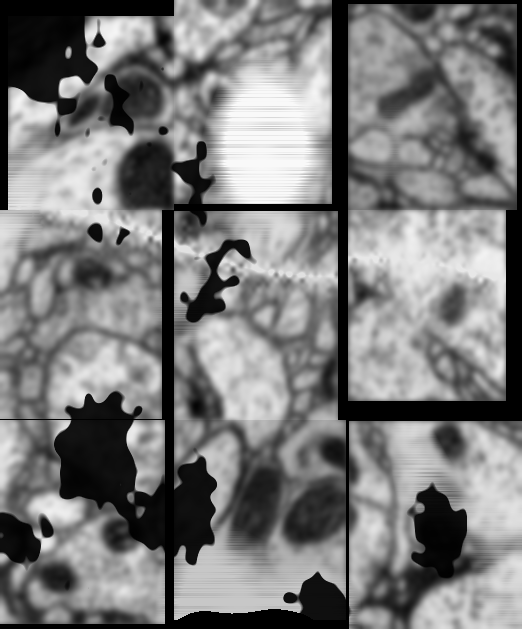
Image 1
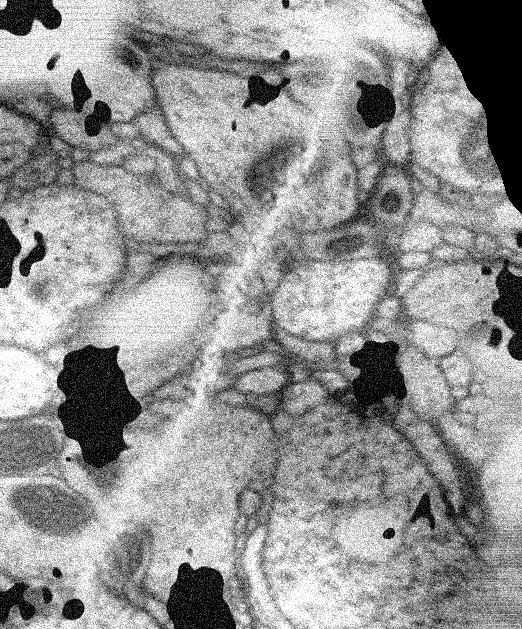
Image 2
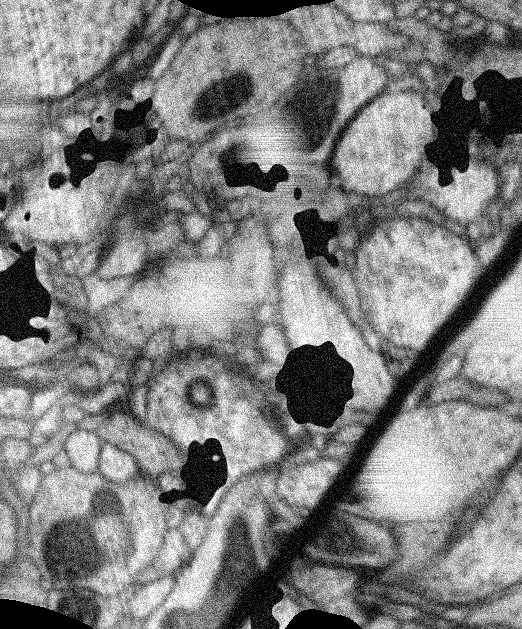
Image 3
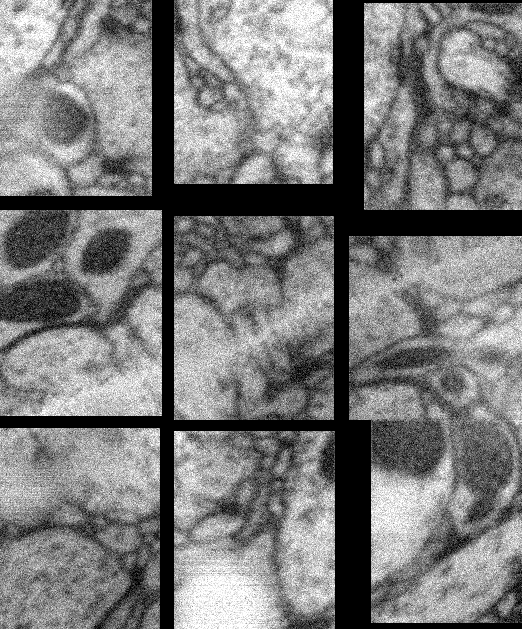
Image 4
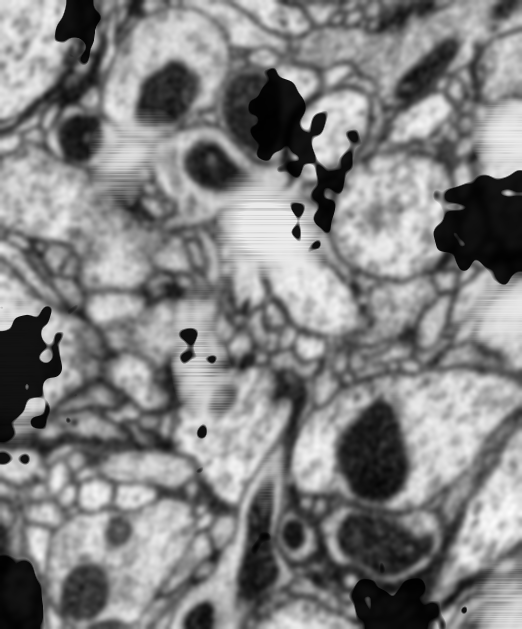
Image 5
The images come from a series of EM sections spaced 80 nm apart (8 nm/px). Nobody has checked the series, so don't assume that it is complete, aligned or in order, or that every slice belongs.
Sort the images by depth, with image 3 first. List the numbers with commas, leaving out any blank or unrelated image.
3, 5, 4, 2, 1

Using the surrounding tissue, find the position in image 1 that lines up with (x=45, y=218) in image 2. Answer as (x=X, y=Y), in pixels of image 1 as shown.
(x=82, y=387)

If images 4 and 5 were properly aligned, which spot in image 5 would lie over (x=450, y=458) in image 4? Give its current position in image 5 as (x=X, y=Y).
(x=387, y=509)

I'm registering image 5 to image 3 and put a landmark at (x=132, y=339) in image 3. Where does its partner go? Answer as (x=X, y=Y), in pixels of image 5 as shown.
(x=147, y=366)

